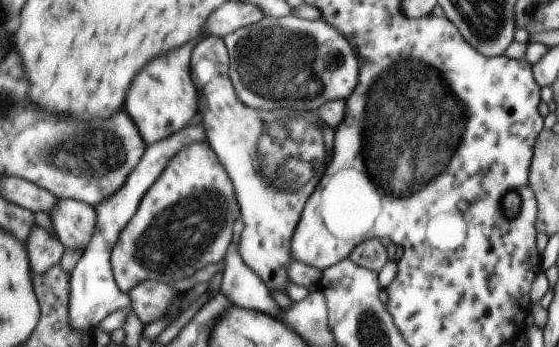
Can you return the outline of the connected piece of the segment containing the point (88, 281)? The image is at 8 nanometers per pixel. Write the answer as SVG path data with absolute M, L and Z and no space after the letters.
M201 124L188 126L168 139L154 142L147 147L143 158L139 162L139 166L128 176L127 184L120 188L116 195L110 196L108 200L96 204L96 216L98 216L98 224L96 224L96 232L92 236L90 246L86 248L80 262L72 272L71 278L71 303L70 303L70 321L74 330L91 330L99 328L102 320L110 316L113 312L132 307L132 298L129 294L122 292L122 289L116 282L111 262L112 251L120 235L126 226L130 224L130 220L134 218L138 207L144 198L148 189L158 178L168 163L178 152L184 150L186 146L194 144L194 142L204 142L207 140L206 129Z

